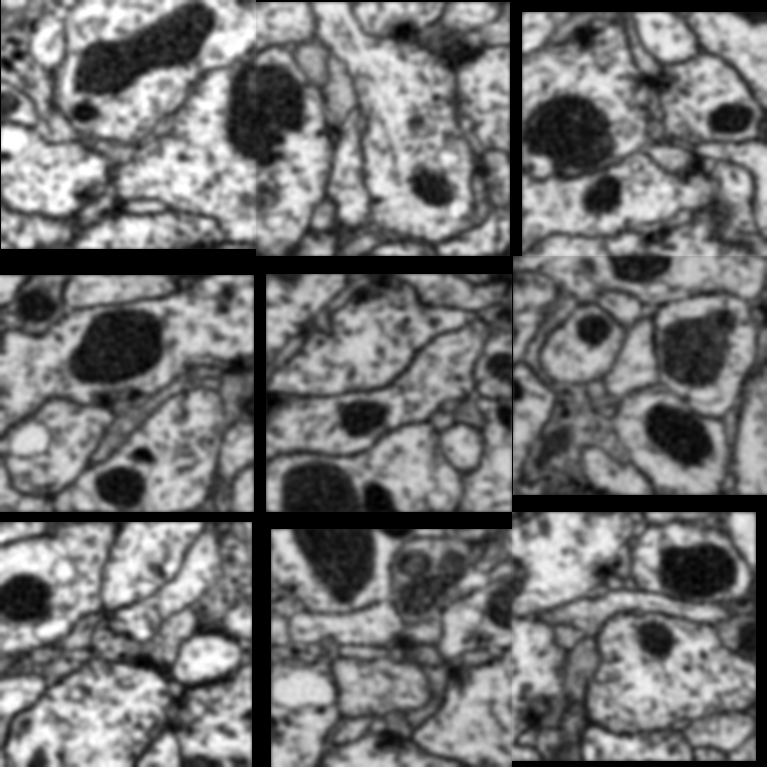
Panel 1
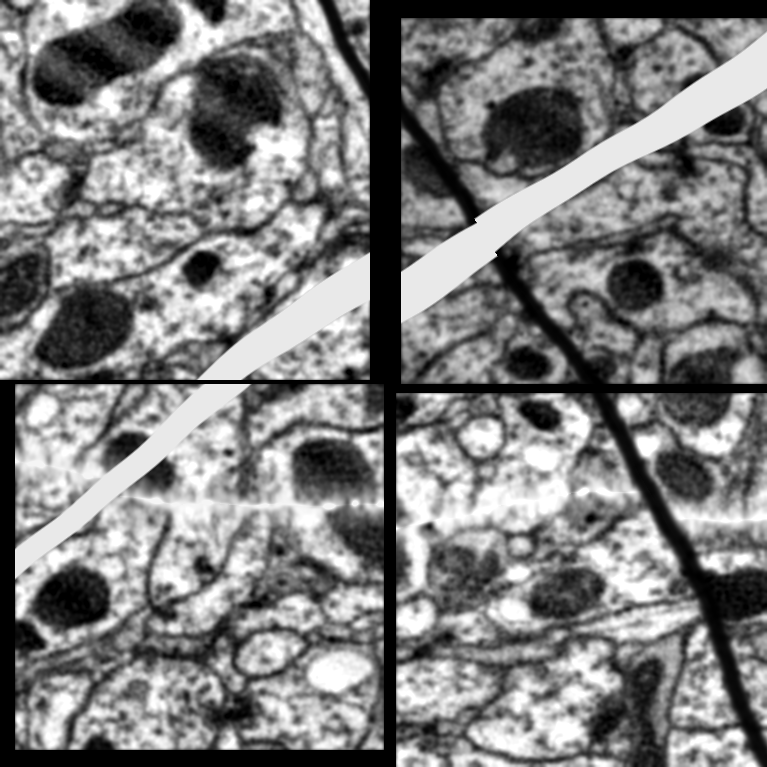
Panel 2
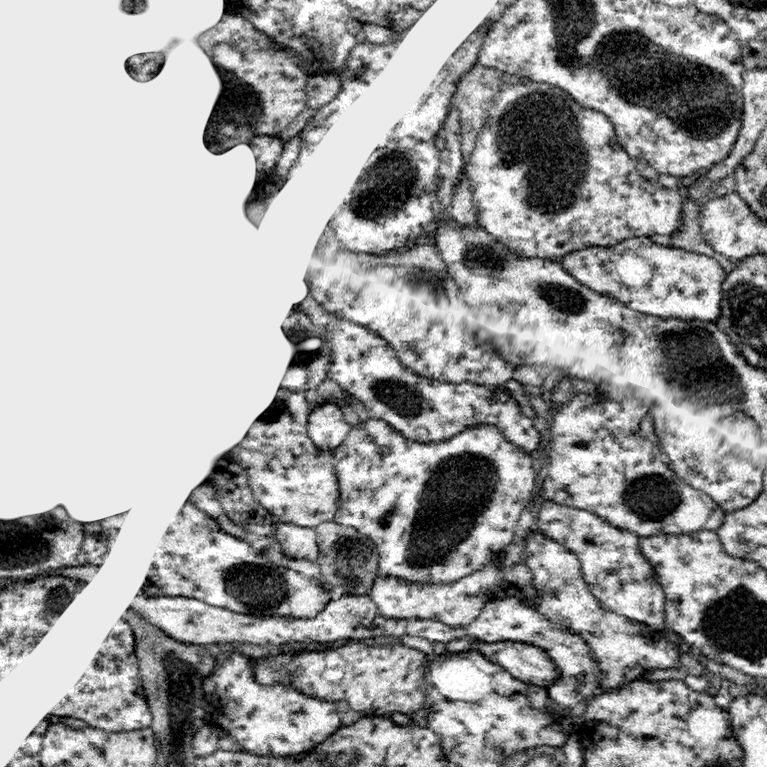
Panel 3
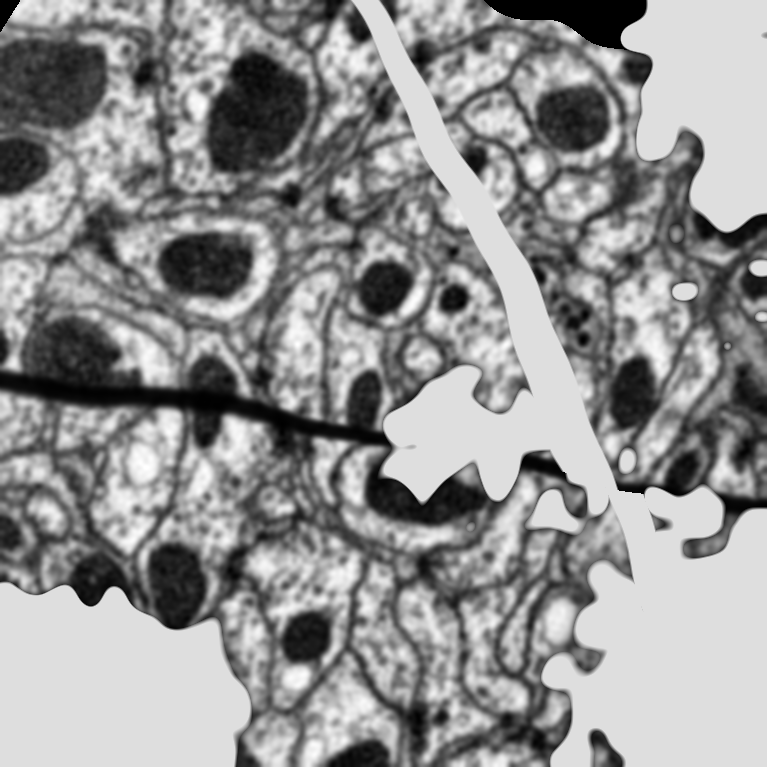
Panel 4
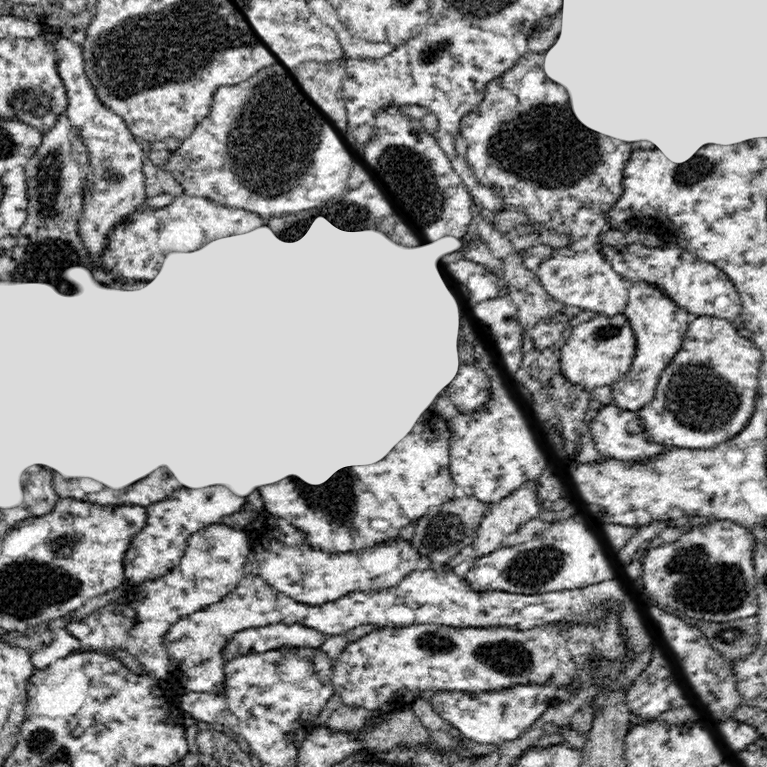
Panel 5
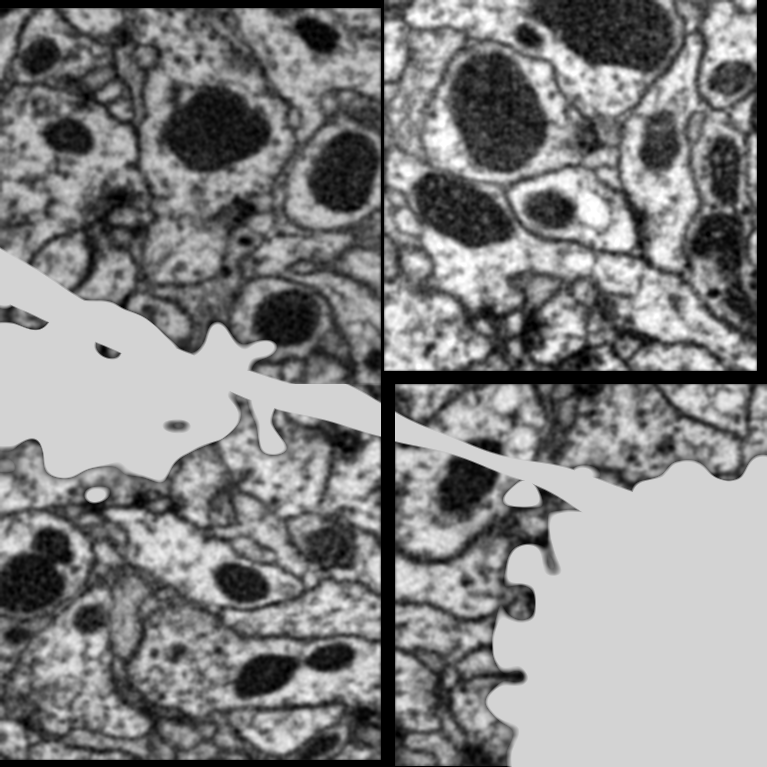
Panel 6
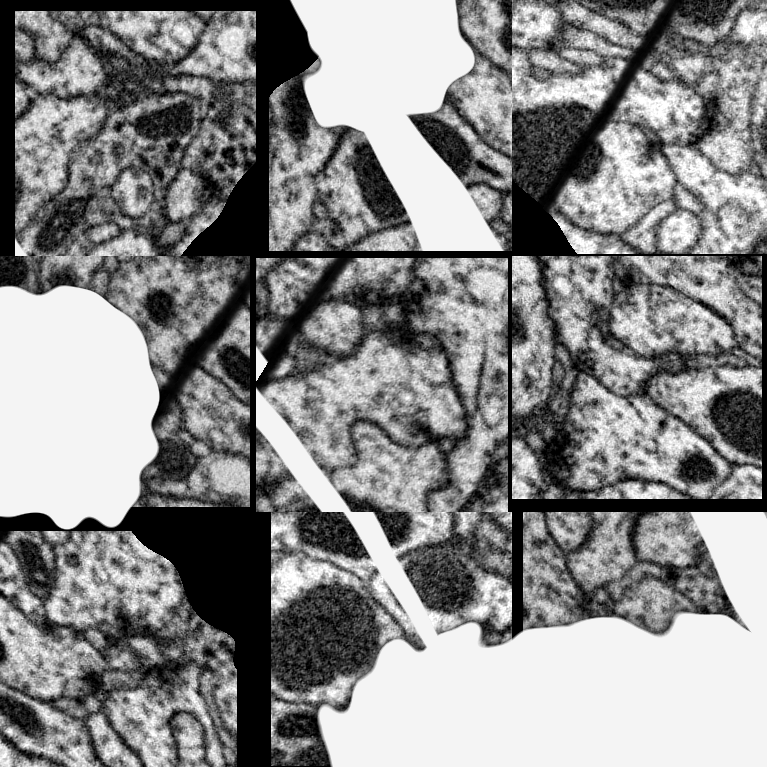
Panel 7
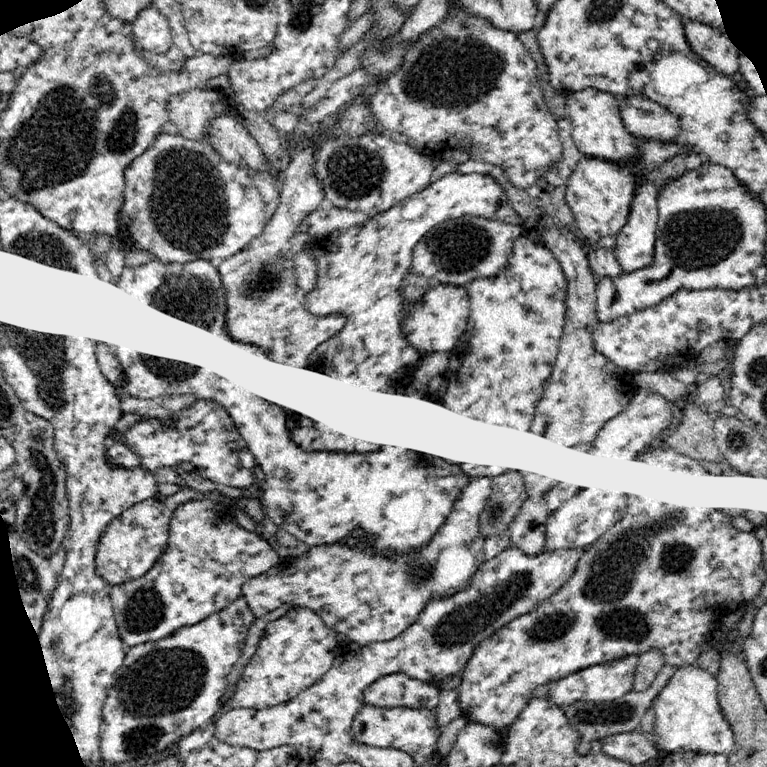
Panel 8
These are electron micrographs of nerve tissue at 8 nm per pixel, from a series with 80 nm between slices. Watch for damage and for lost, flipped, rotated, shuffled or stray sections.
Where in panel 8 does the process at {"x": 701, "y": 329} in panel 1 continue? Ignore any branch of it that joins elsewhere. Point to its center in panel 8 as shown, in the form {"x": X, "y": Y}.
{"x": 713, "y": 231}

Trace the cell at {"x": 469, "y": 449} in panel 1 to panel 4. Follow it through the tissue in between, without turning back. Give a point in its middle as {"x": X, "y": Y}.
{"x": 420, "y": 356}

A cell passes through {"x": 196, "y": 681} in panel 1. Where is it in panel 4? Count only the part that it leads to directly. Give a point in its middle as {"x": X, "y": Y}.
{"x": 514, "y": 639}

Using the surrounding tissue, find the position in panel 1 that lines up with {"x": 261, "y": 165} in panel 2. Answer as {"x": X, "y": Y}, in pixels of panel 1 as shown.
{"x": 287, "y": 179}

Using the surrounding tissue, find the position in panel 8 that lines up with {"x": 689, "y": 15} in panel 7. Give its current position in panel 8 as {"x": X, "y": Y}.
{"x": 333, "y": 145}

